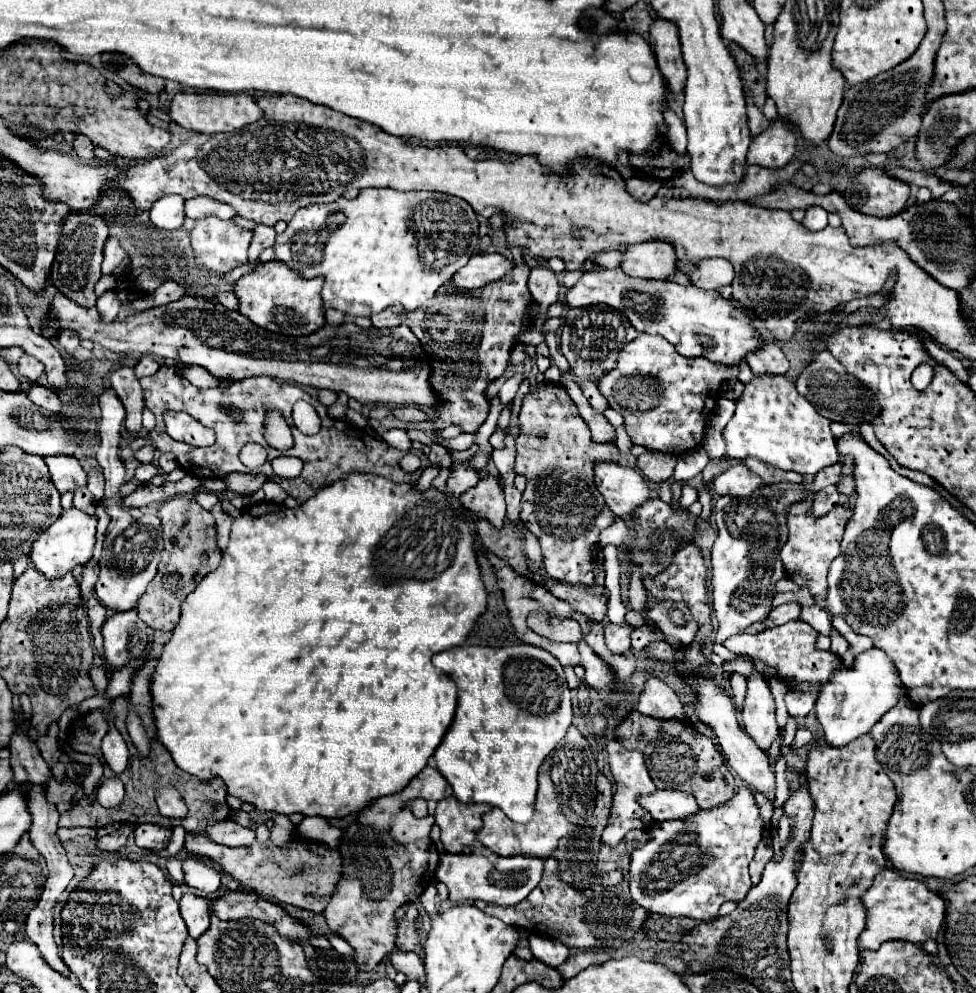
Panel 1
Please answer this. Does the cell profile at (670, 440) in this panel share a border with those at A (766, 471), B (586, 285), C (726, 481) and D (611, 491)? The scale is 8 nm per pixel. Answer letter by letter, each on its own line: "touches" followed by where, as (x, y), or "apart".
A: apart
B: touches (684, 355)
C: apart
D: apart

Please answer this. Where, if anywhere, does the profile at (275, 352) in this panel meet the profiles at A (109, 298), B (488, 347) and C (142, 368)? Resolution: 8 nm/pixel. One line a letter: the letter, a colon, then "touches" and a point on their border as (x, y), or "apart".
A: touches (102, 317)
B: touches (431, 388)
C: touches (150, 354)

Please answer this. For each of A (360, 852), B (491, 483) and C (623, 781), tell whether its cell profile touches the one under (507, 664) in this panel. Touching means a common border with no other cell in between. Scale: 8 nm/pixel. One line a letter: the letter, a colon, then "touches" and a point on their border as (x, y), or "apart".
A: touches (443, 777)
B: apart
C: apart

